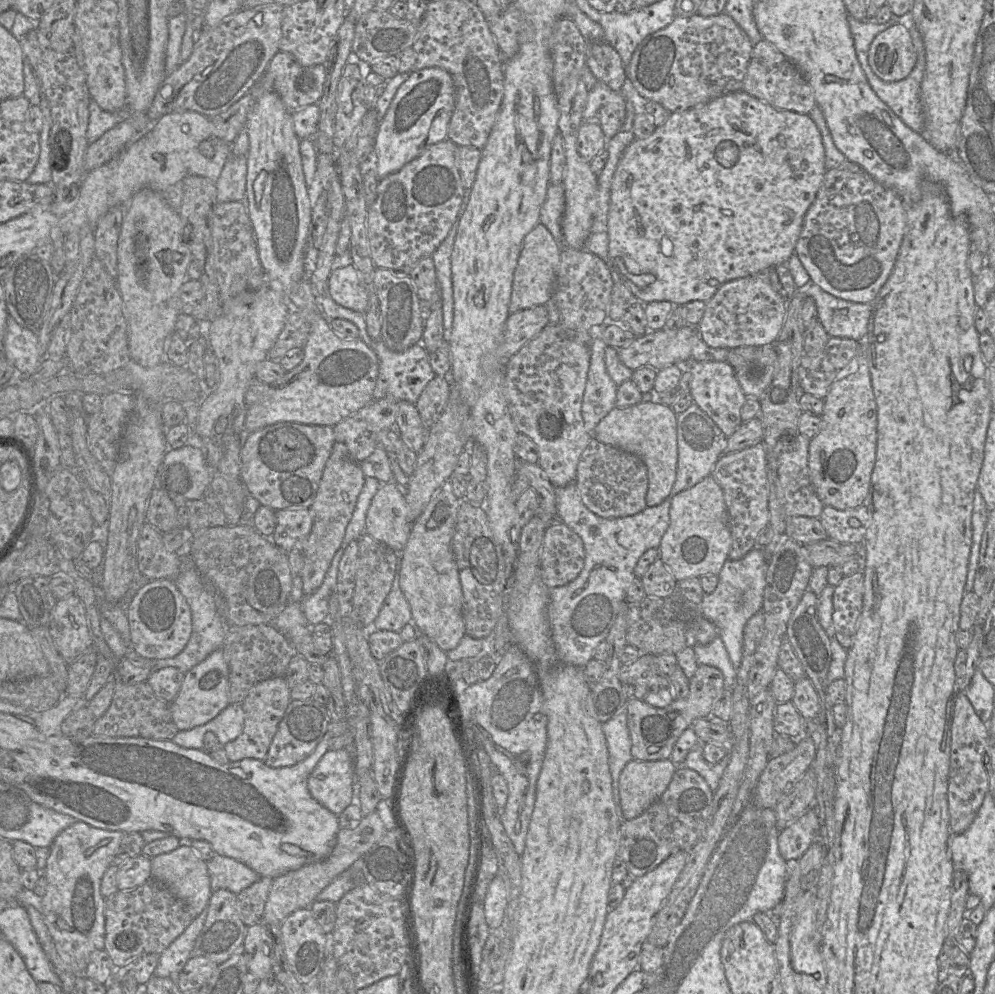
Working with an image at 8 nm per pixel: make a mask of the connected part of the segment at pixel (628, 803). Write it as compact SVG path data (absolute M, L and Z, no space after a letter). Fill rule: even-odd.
M669 759L629 761L618 781L623 818L636 818L657 800L669 785L675 769L676 765Z

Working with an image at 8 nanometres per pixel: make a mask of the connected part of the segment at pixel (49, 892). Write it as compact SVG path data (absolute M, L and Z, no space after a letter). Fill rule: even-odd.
M77 820L55 837L45 869L40 872L46 879L41 913L61 959L76 975L85 974L90 955L105 947L106 898L101 894L100 884L123 834Z

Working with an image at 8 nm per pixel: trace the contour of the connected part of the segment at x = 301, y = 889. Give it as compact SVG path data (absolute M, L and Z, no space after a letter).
M376 811L363 816L354 828L340 829L334 848L328 857L273 878L264 907L263 920L281 926L287 916L295 910L310 907L323 889L358 858L363 857L385 833L386 827Z

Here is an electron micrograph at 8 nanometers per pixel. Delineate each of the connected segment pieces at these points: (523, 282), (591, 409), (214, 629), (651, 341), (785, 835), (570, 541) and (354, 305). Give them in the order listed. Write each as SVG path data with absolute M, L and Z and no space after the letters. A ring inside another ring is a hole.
M538 222L525 236L514 272L509 305L510 314L538 305L545 305L551 299L562 247L563 245L553 238L550 231L541 222Z
M593 337L590 346L590 365L581 407L585 428L592 434L597 424L616 406L618 386L606 370L604 360L606 346L601 337Z
M186 546L182 551L175 553L179 555L181 565L174 582L190 607L192 633L187 645L177 656L157 660L154 669L175 667L186 674L194 666L204 661L212 652L222 648L228 633L228 626L216 607L216 589L200 575L191 558L190 546Z
M686 324L675 330L647 331L617 352L620 361L633 371L644 366L659 371L690 360L692 348L700 339L698 326Z
M811 808L779 832L778 847L782 858L786 862L799 860L812 842L819 839L819 832L820 820L816 809Z
M555 521L545 532L541 548L539 576L549 588L564 586L578 577L585 563L584 543L562 521Z
M354 265L333 270L328 278L327 295L337 304L365 313L368 307L368 293Z

